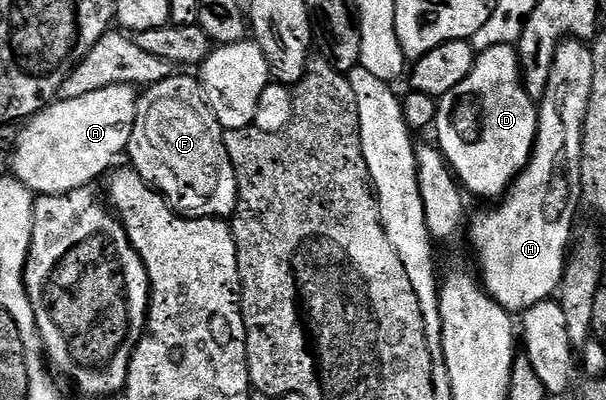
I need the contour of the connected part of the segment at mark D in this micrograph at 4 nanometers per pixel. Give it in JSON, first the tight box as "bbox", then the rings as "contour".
{"bbox":[435,46,538,200],"contour":[[[496,46],[480,51],[471,72],[467,72],[467,80],[455,84],[451,92],[439,99],[435,145],[448,162],[458,183],[468,193],[470,190],[481,198],[497,200],[513,185],[514,178],[525,169],[533,154],[533,145],[537,139],[538,109],[538,103],[525,91],[525,84],[521,80],[521,62],[513,46]]]}

